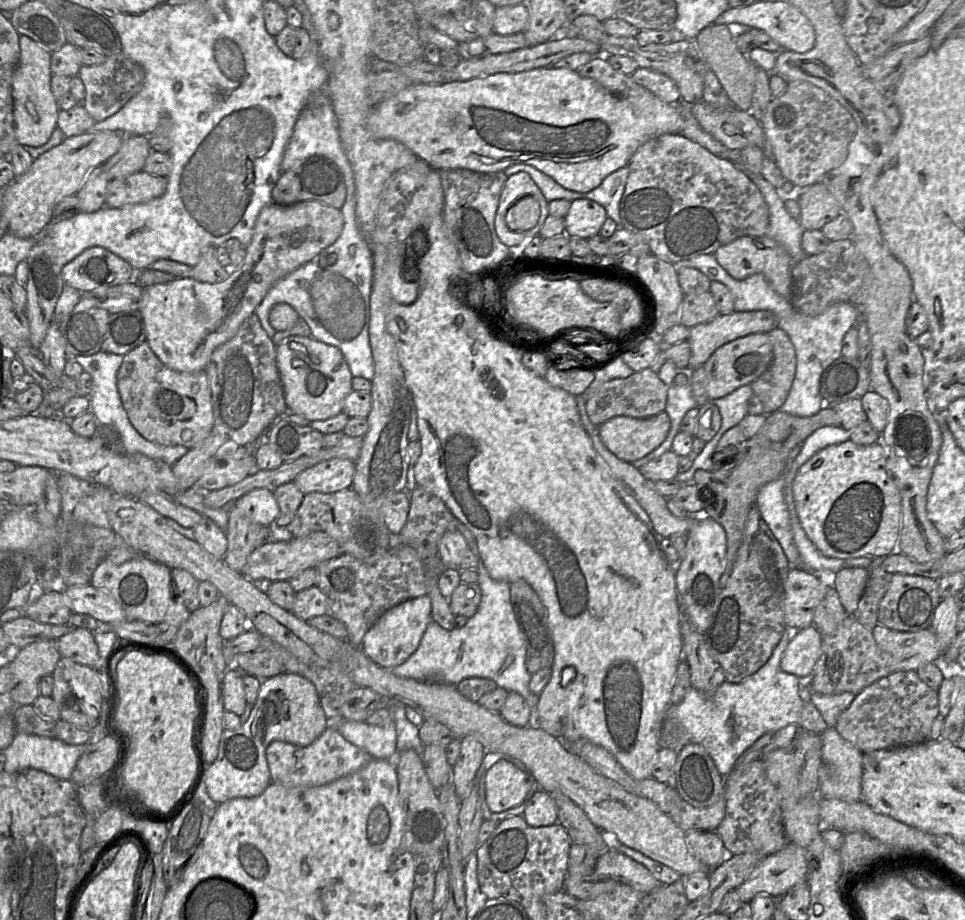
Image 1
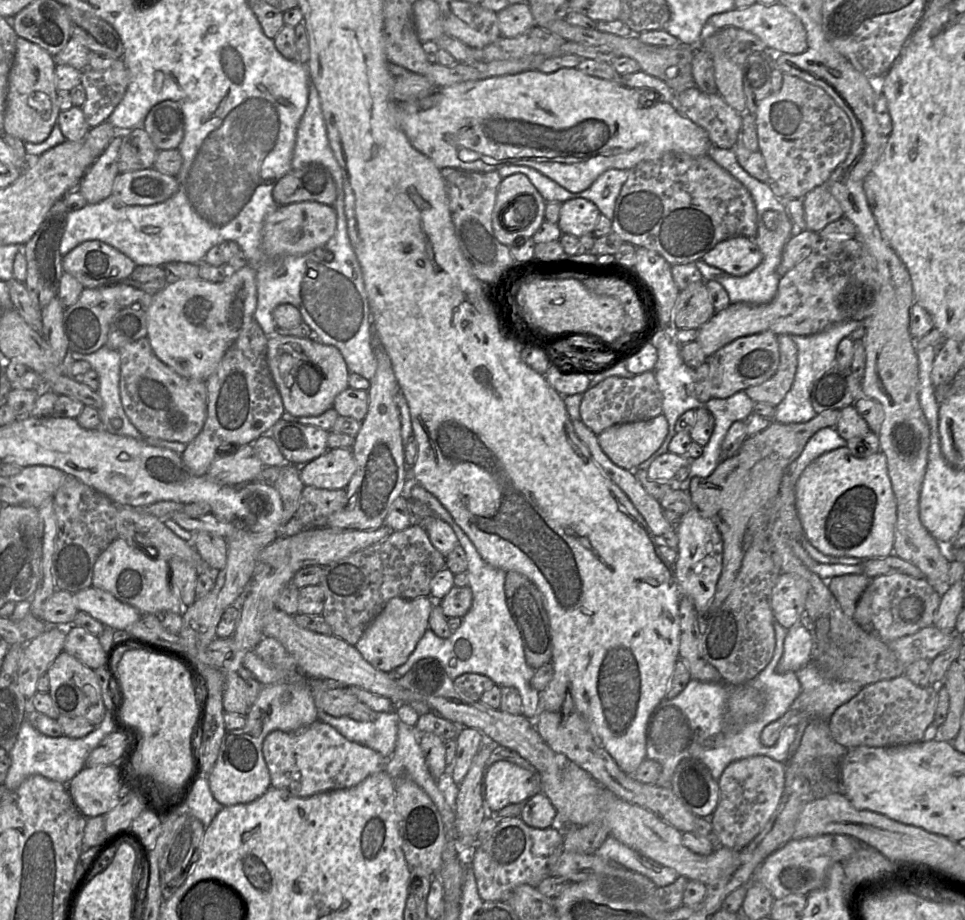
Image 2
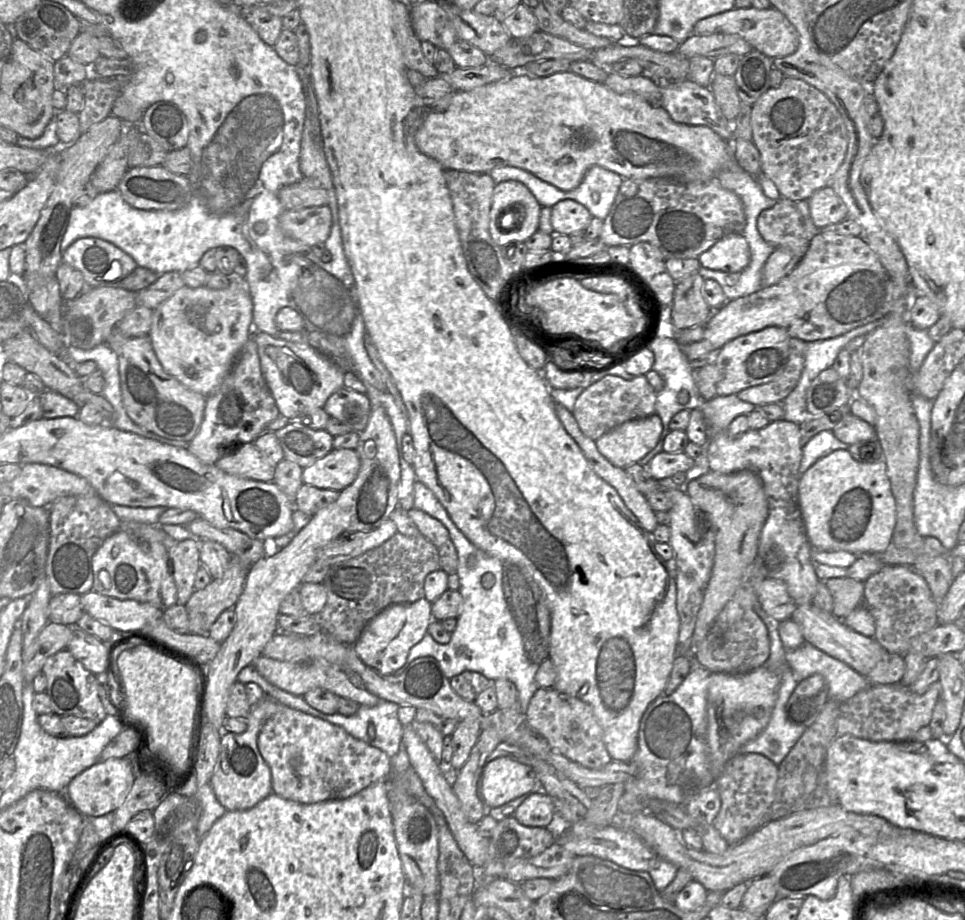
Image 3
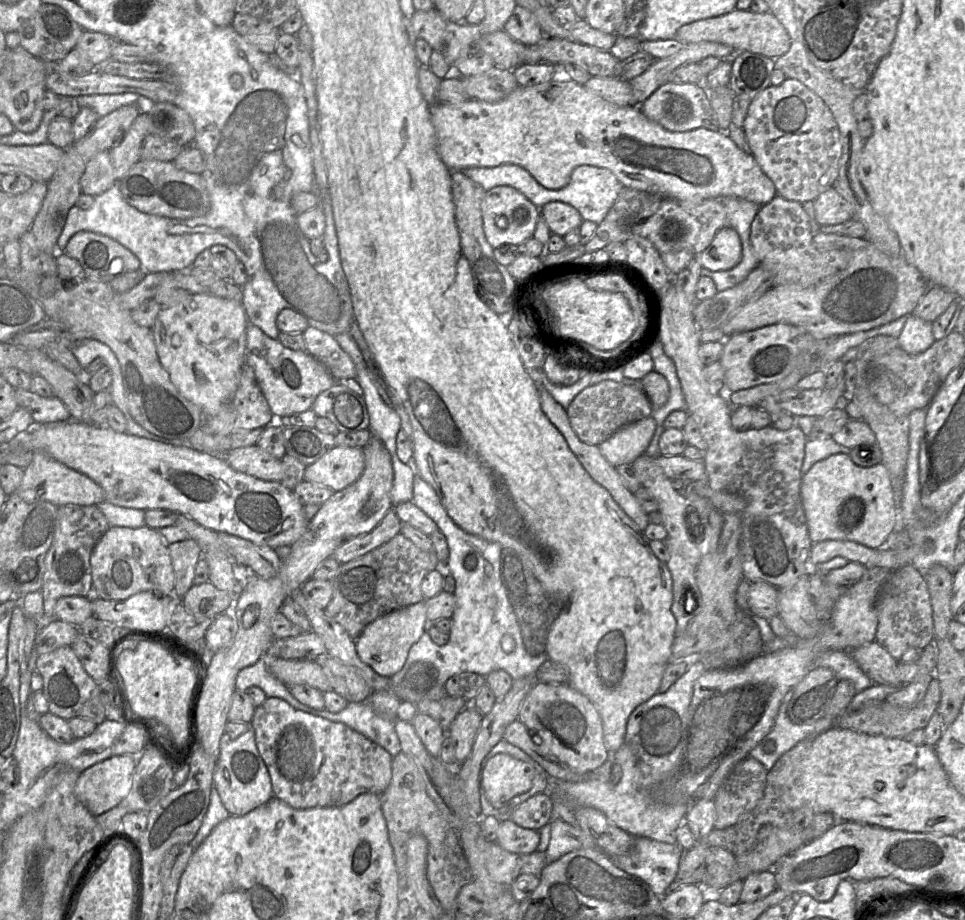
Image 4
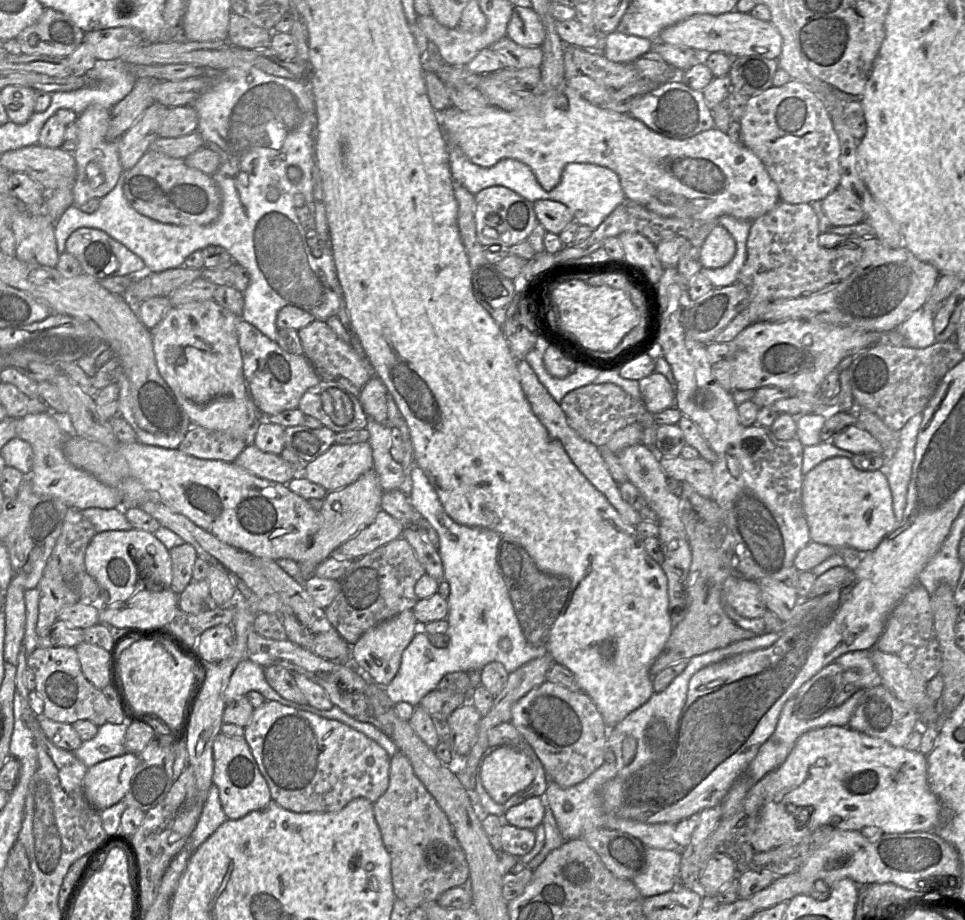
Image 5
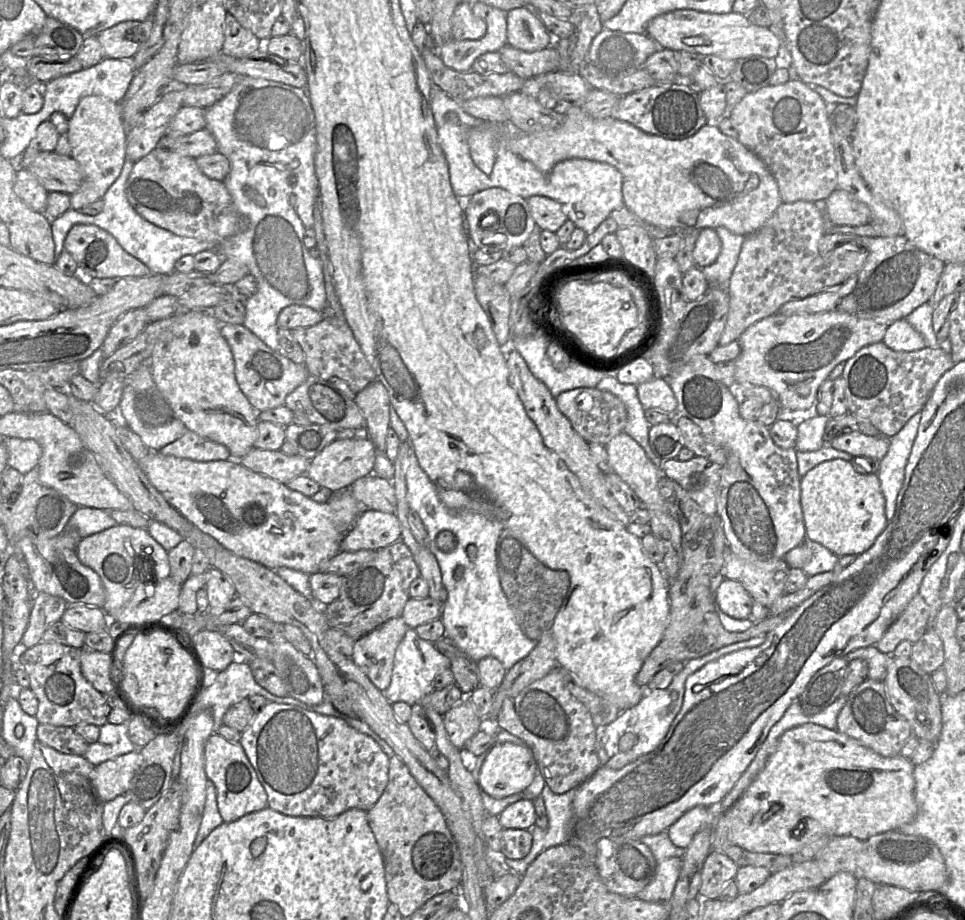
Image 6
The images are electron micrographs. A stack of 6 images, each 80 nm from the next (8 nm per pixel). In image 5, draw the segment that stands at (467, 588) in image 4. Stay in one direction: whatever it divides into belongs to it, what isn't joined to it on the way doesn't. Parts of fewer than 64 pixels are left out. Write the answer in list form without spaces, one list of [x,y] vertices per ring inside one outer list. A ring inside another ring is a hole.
[[[414,465],[411,469],[410,476],[412,489],[408,496],[409,502],[431,524],[439,536],[439,547],[437,551],[443,564],[444,579],[450,585],[450,594],[447,599],[448,615],[446,618],[448,622],[448,631],[446,634],[450,641],[446,648],[436,648],[430,643],[429,635],[423,629],[418,629],[418,636],[416,637],[418,640],[417,649],[414,649],[409,656],[409,661],[412,657],[416,656],[415,667],[409,672],[409,682],[406,688],[412,690],[412,687],[419,685],[418,689],[425,689],[425,691],[431,692],[437,689],[438,683],[444,675],[451,672],[480,671],[490,662],[500,662],[510,674],[530,660],[542,657],[548,653],[547,646],[533,646],[526,640],[515,614],[506,585],[498,572],[496,554],[501,535],[491,529],[468,527],[456,523],[445,512],[435,489],[422,469]]]

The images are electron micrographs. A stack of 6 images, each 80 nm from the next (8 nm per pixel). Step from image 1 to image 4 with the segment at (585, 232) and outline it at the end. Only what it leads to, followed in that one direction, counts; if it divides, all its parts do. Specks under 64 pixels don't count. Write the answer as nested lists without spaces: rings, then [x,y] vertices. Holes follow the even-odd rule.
[[[551,201],[539,208],[552,234],[564,237],[570,230],[580,227],[583,221],[579,211],[565,202]]]

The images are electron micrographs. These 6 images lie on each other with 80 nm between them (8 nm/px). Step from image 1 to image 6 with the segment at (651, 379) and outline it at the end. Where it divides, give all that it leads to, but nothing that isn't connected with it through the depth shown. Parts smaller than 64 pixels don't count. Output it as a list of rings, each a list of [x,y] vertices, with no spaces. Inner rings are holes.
[[[576,388],[562,392],[556,398],[559,410],[571,422],[573,429],[588,443],[606,445],[611,439],[624,432],[628,413],[625,404],[616,395],[597,388]]]

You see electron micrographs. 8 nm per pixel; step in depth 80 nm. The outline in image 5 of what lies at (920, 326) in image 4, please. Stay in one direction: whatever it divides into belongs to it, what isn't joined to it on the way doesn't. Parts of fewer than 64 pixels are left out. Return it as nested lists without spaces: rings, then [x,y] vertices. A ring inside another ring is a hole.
[[[920,308],[897,328],[903,336],[906,346],[926,348],[937,341],[934,333],[933,316],[934,314]]]

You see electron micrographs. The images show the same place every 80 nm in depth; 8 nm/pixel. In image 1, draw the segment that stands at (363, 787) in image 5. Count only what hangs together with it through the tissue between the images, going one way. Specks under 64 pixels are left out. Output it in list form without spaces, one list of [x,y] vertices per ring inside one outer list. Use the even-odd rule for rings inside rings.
[[[327,727],[308,746],[301,747],[280,740],[272,741],[266,748],[266,759],[272,783],[294,787],[315,787],[358,771],[372,757],[363,749],[345,740],[336,729]]]

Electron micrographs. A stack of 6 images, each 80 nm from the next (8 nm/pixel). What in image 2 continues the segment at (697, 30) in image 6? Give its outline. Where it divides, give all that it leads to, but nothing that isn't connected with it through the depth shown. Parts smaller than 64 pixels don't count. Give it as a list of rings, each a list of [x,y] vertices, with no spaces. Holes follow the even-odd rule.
[[[775,2],[771,5],[754,3],[745,8],[733,8],[730,11],[711,16],[706,24],[706,32],[734,27],[748,31],[759,37],[767,49],[776,54],[801,54],[807,50],[807,32],[801,20],[784,5]]]

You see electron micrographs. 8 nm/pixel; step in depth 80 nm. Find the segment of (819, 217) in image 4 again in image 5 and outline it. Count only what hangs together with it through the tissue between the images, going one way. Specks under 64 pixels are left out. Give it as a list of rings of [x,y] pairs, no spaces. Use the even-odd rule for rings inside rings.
[[[837,187],[822,200],[822,209],[832,226],[850,226],[865,220],[859,203]]]

